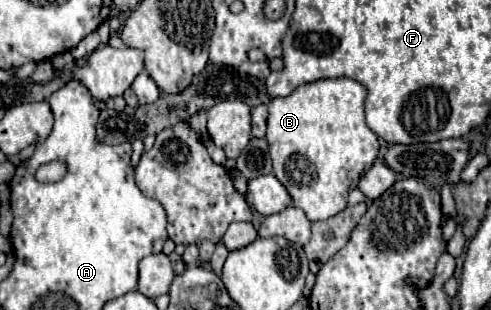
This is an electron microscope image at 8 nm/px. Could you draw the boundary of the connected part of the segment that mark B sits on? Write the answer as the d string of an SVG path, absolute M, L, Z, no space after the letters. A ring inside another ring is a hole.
M321 79L297 87L289 97L277 97L269 105L267 119L267 141L269 153L273 159L275 177L285 185L287 193L293 199L293 207L301 207L309 221L325 221L347 207L347 195L361 175L375 163L379 153L377 135L367 127L363 101L365 87L353 79Z

